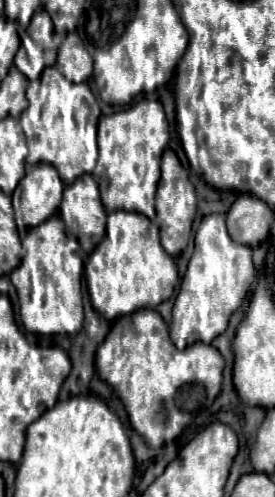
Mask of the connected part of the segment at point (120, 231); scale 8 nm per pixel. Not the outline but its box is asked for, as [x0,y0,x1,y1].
[86,212,178,318]

